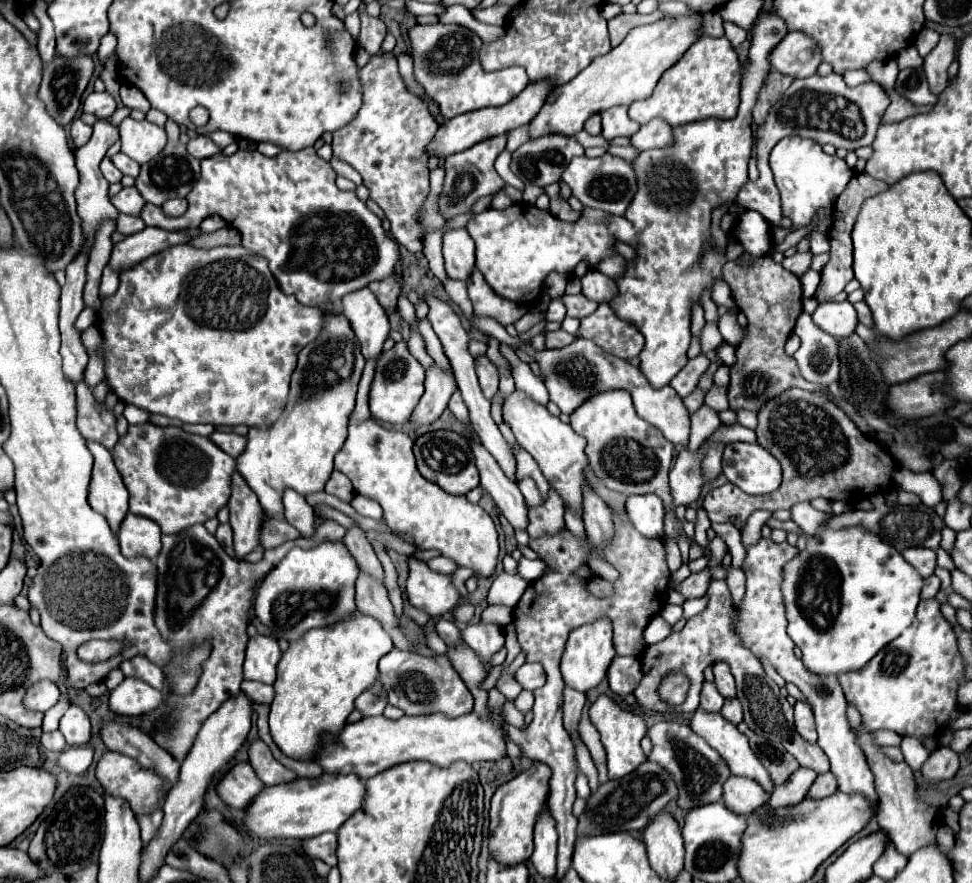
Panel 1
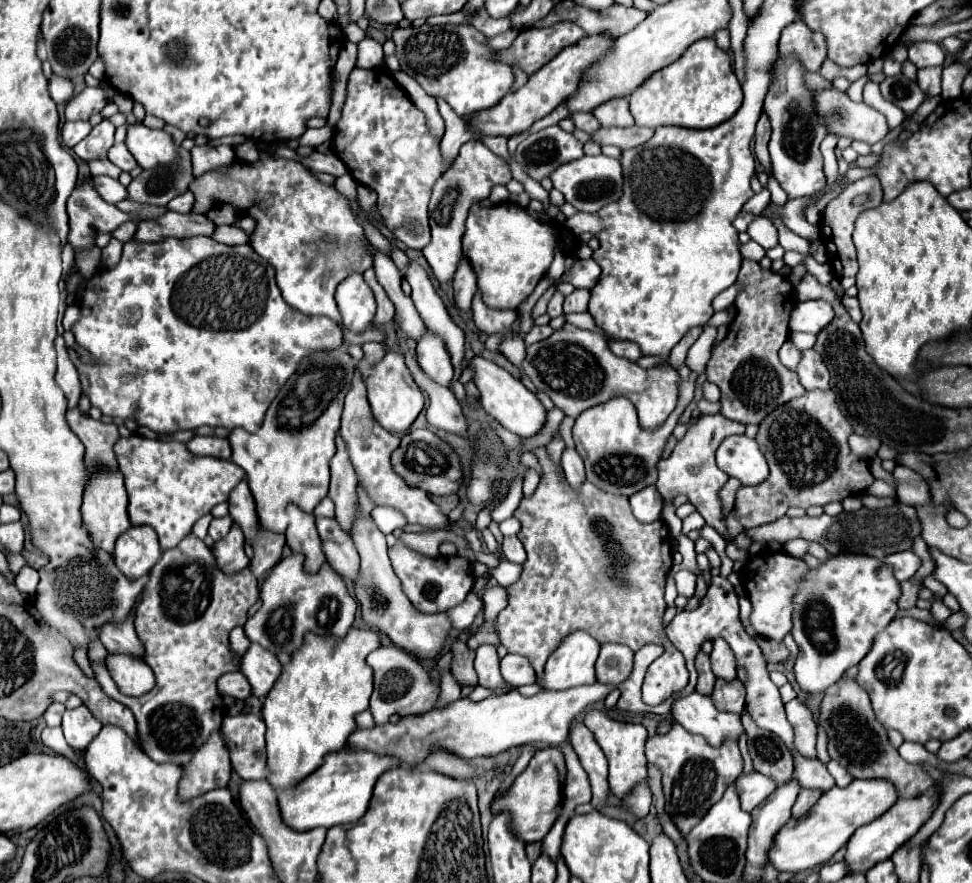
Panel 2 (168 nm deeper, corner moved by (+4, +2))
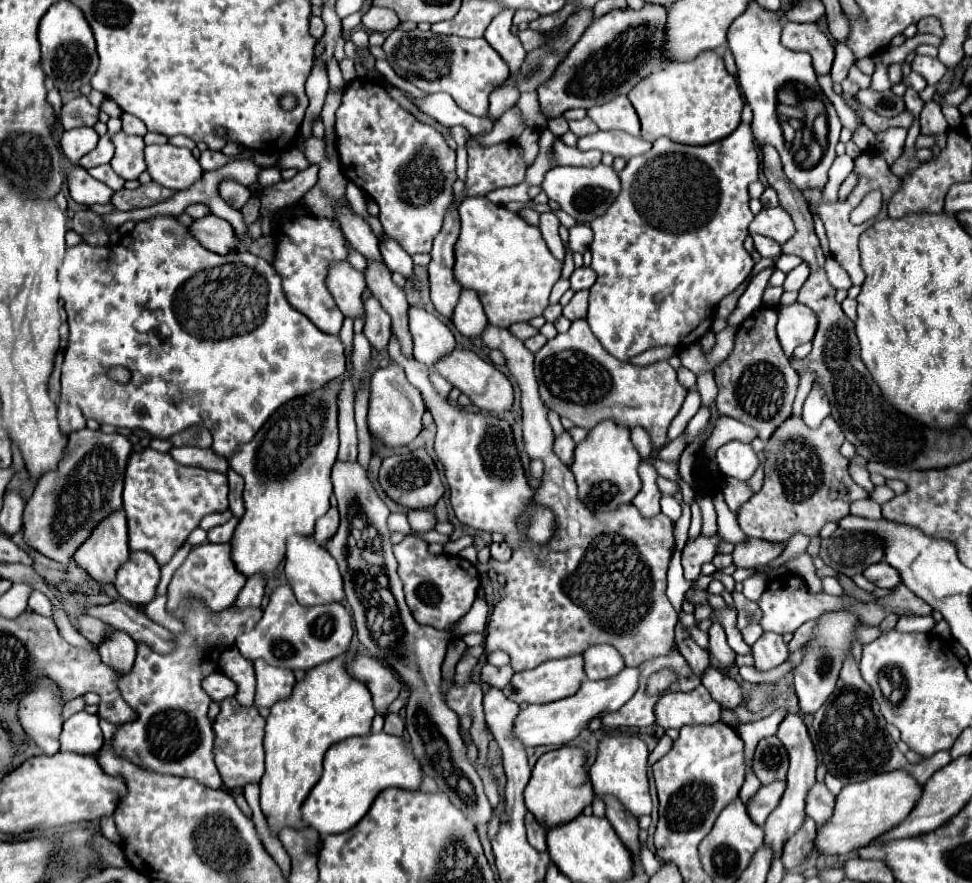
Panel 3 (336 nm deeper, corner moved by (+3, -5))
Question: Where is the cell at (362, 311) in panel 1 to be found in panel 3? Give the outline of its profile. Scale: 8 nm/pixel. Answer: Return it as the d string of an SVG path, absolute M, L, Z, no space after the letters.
M349 262L331 264L327 272L327 288L333 294L343 316L365 316L361 294L365 290L365 278Z

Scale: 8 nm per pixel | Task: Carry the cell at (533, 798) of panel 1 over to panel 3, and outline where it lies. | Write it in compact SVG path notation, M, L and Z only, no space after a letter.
M561 746L543 754L535 762L531 780L525 788L525 806L529 812L537 816L539 824L543 824L545 828L559 826L577 818L583 812L583 808L589 806L593 800L593 786L589 774L585 772L585 750L575 746Z

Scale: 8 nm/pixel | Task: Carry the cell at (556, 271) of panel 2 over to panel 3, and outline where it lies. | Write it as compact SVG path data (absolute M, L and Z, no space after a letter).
M543 212L541 214L541 222L539 222L539 230L541 230L541 236L545 238L551 254L559 260L563 260L565 252L563 252L563 244L561 244L561 238L557 234L559 230L559 220L553 212Z

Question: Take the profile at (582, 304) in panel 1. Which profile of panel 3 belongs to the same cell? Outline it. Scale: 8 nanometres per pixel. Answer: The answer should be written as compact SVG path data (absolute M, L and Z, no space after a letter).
M581 290L573 296L573 300L563 308L563 316L569 320L579 320L587 316L587 298L589 298L589 290Z

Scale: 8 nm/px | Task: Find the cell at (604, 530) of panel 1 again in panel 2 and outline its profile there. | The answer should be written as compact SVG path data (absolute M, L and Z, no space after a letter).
M564 449L562 455L562 469L566 475L566 481L570 483L572 489L578 489L584 481L586 481L586 471L584 471L584 463L580 459L580 455L576 453L576 449Z

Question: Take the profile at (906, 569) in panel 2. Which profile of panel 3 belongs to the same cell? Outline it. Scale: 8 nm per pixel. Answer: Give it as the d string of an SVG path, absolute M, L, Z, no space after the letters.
M879 562L879 564L871 564L867 570L863 570L863 576L873 582L877 588L893 588L897 586L901 580L899 580L899 574L895 568L891 568L889 564L885 562Z

